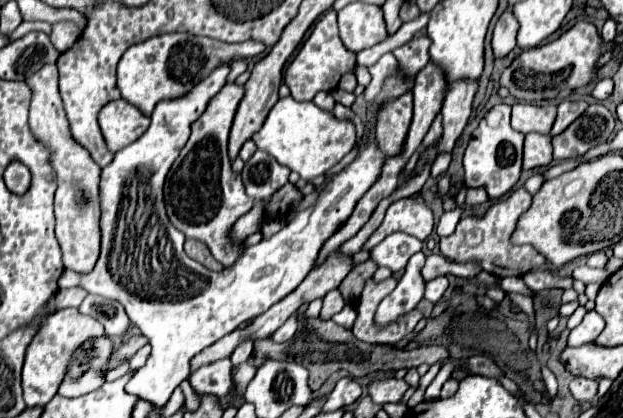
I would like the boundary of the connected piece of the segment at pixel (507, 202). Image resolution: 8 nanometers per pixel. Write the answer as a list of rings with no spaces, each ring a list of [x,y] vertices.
[[[518,188],[512,194],[494,200],[484,216],[476,216],[476,214],[462,216],[456,226],[456,232],[452,236],[440,238],[438,248],[440,248],[442,256],[452,262],[462,262],[462,264],[476,262],[476,264],[480,264],[480,268],[484,268],[486,272],[490,272],[498,278],[500,276],[522,278],[524,274],[542,268],[546,264],[546,258],[540,252],[536,252],[532,246],[514,246],[508,242],[512,228],[516,228],[516,220],[520,218],[522,212],[526,212],[530,208],[530,204],[532,204],[532,196],[524,188]]]

